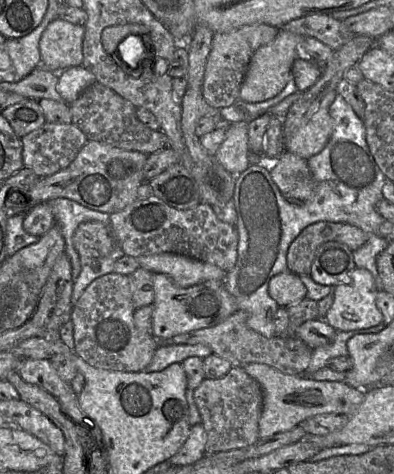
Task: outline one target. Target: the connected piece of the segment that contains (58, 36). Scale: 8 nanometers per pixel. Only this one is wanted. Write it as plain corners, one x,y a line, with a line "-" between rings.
61,18
51,21
39,42
41,66
59,73
81,65
84,32
84,25
72,24

